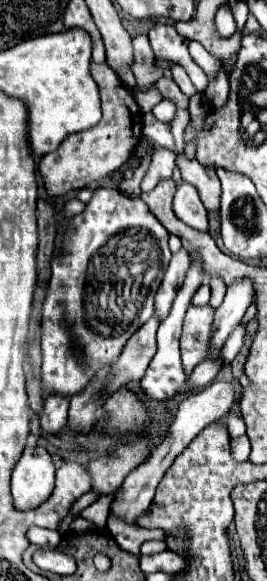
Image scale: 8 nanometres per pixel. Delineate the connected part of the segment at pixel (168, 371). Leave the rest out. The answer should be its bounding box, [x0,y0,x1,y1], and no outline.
[140,264,204,400]

